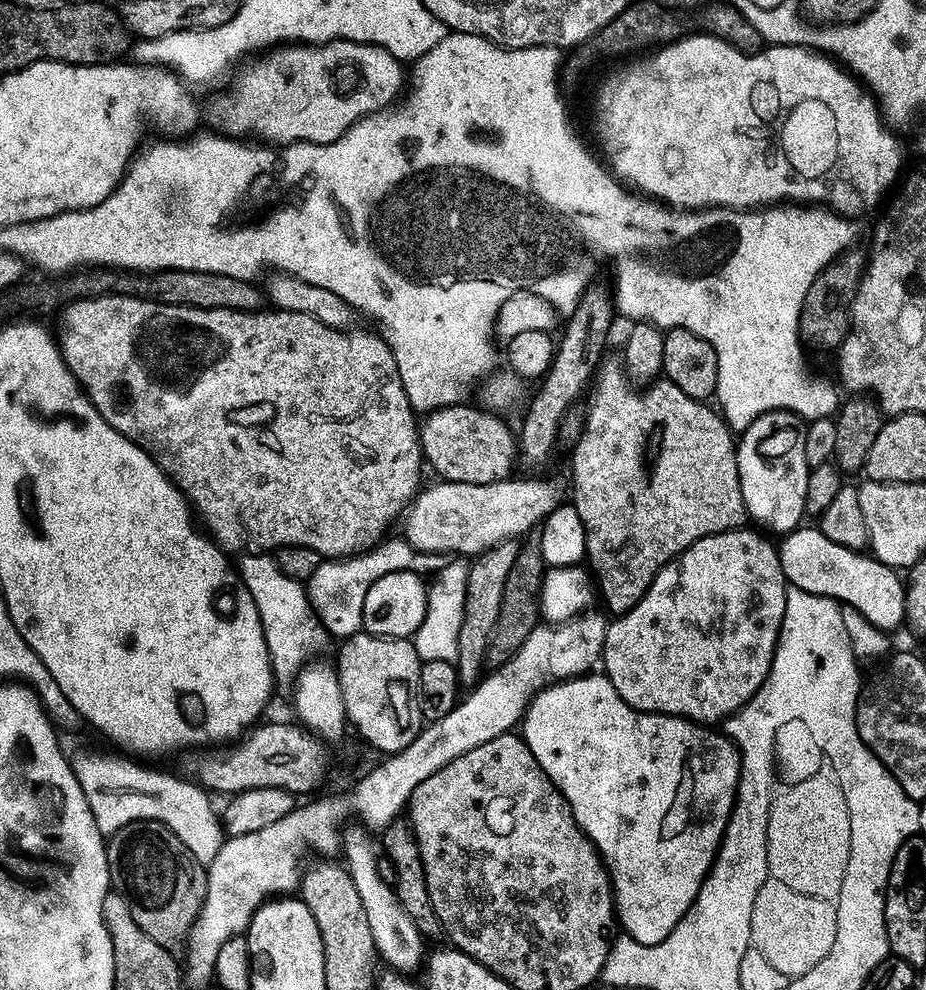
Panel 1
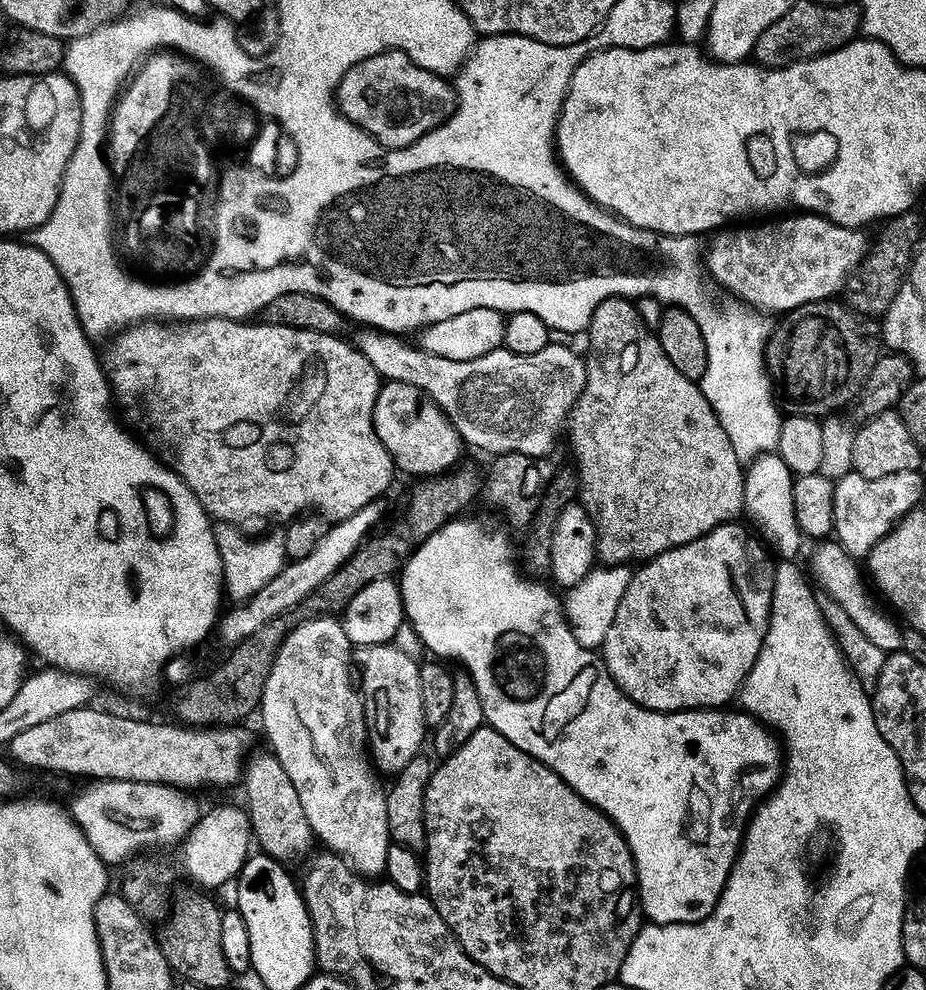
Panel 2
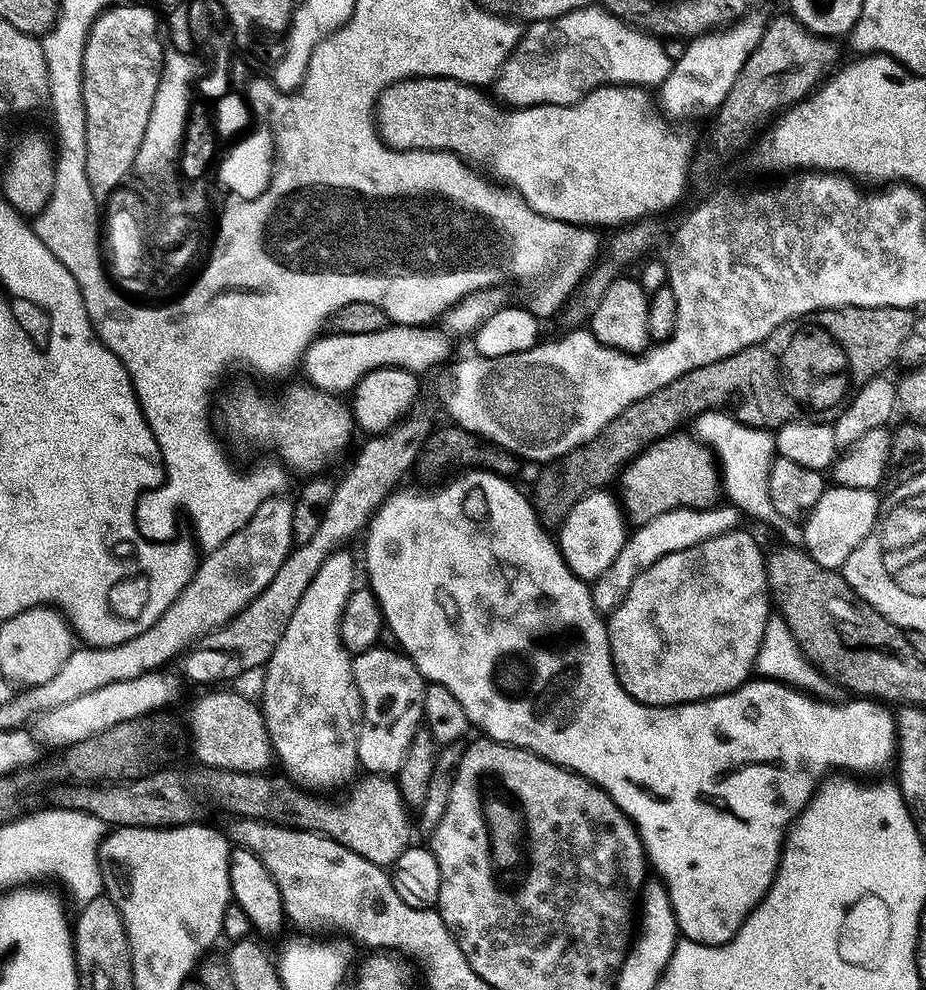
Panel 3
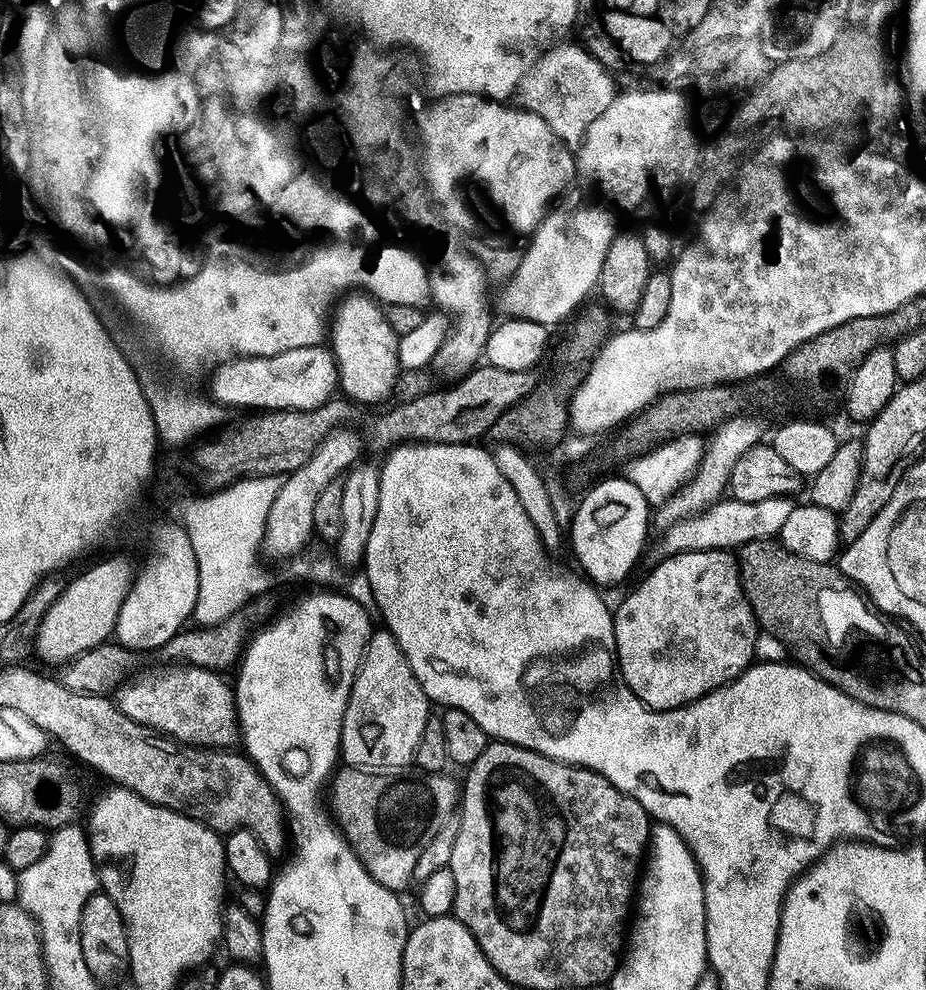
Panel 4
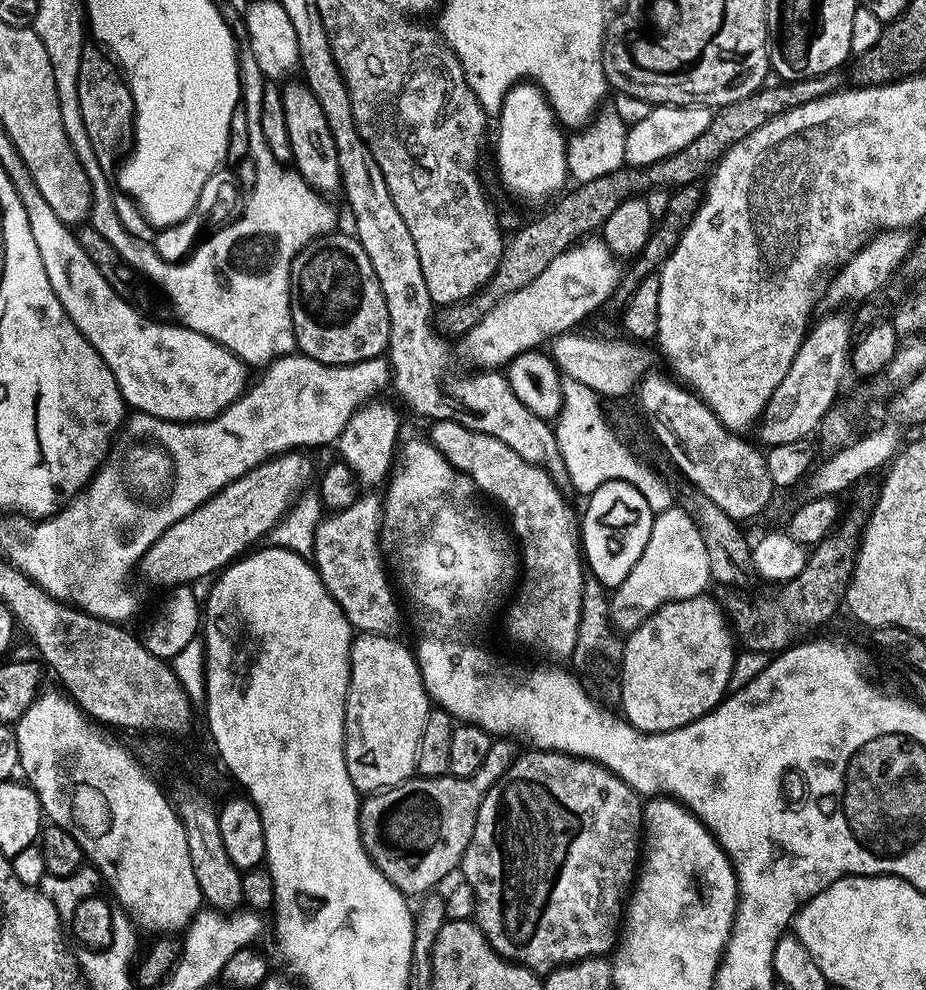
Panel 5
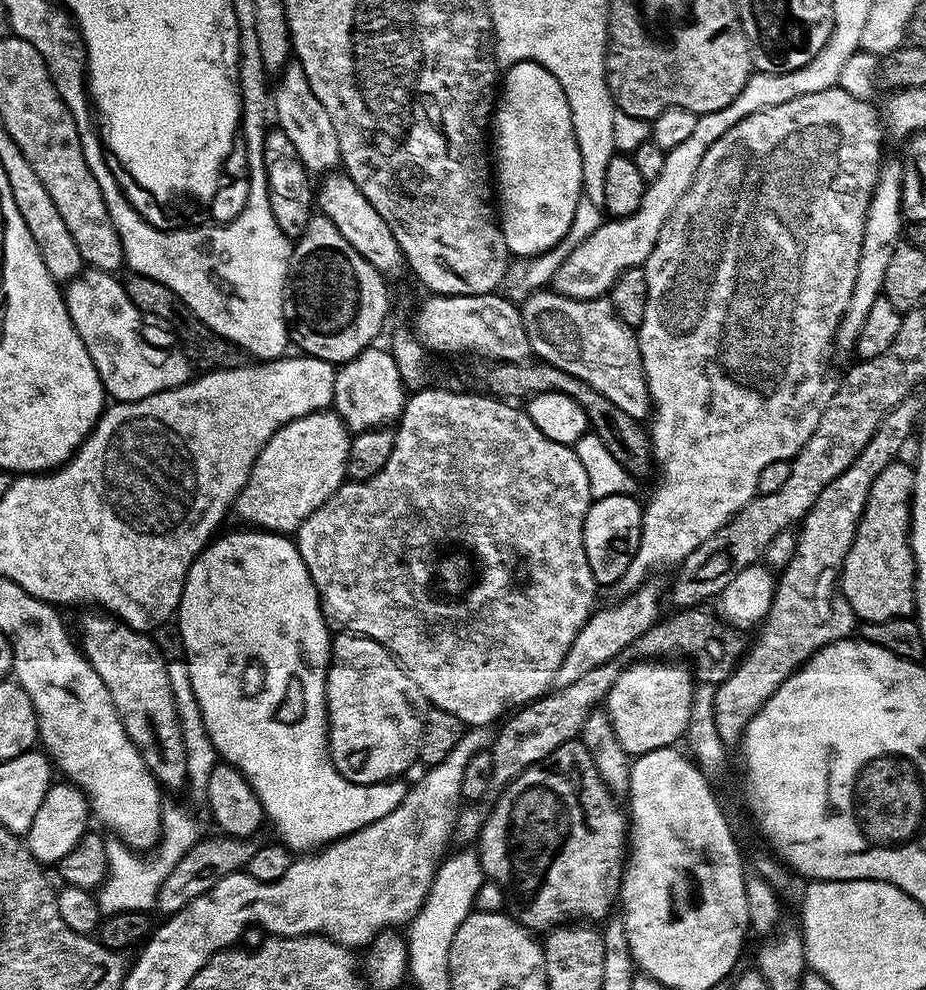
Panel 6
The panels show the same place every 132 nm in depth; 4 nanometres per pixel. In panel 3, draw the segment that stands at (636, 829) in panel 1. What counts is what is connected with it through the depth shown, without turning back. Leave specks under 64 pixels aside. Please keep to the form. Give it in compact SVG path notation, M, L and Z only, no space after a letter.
M464 470L464 471L461 471L461 472L460 472L460 473L459 473L459 474L456 474L456 475L453 475L453 476L452 476L452 477L454 477L454 478L453 478L453 480L452 480L452 481L450 481L450 482L449 482L449 484L444 484L444 485L442 485L442 486L441 486L441 488L440 488L440 489L438 489L438 490L437 490L437 492L419 492L419 490L418 490L418 489L416 489L416 488L404 488L404 487L401 487L401 488L400 488L400 489L399 489L399 490L397 490L397 491L395 491L395 492L393 492L393 493L392 493L392 495L391 495L391 496L389 496L389 497L388 497L388 499L387 499L387 500L385 500L385 501L384 501L384 503L383 503L383 504L381 504L381 506L380 506L380 509L378 509L378 510L377 510L377 512L375 512L375 513L374 513L374 515L373 515L373 517L372 517L372 519L371 519L371 521L370 521L370 523L369 523L369 525L368 525L368 527L367 527L367 529L366 529L366 537L367 537L367 536L368 536L368 541L366 541L366 542L365 542L365 544L364 544L364 560L363 560L363 556L362 556L362 564L363 564L363 567L364 567L364 564L365 564L365 566L366 566L366 567L368 567L368 584L367 584L367 587L368 587L368 588L369 588L369 589L370 589L370 590L371 590L371 591L372 591L372 592L373 592L373 593L374 593L374 595L376 595L376 601L377 601L377 602L379 602L379 603L380 603L380 613L381 613L381 614L383 614L383 616L384 616L384 622L385 622L385 625L386 625L386 628L387 628L387 631L389 631L389 630L390 630L390 631L392 631L392 636L393 636L393 638L394 638L394 639L396 639L396 640L397 640L397 642L398 642L398 643L400 643L400 644L401 644L401 645L400 645L400 644L397 644L397 645L399 645L399 647L400 647L400 648L401 648L401 649L402 649L402 651L403 651L403 653L404 653L404 655L405 655L405 656L407 656L407 657L408 657L408 659L409 659L409 660L411 660L411 661L412 661L412 663L413 663L413 664L415 664L415 666L416 666L416 669L417 669L417 670L419 670L419 672L420 672L420 674L421 674L421 676L423 676L423 677L424 677L424 679L425 679L425 681L428 681L428 682L435 682L435 683L437 683L437 684L441 684L441 685L442 685L442 686L446 686L446 690L450 690L450 691L452 691L452 692L453 692L453 693L454 693L454 698L458 698L458 702L462 702L462 710L466 710L466 714L467 714L467 715L468 715L468 719L469 719L469 721L471 721L471 723L472 723L472 724L473 724L473 725L475 725L475 727L476 727L476 724L477 724L477 726L478 726L478 727L480 727L480 728L481 728L481 730L482 730L482 731L484 731L484 732L481 732L481 733L483 733L483 735L484 735L484 736L485 736L485 737L487 737L487 739L490 739L490 740L497 740L497 741L498 741L498 742L502 742L502 743L503 743L503 744L513 744L513 745L514 745L514 746L518 746L518 747L519 747L519 748L525 748L525 749L526 749L526 750L530 750L530 751L531 751L531 752L536 752L536 753L538 753L538 755L540 755L540 756L544 756L544 757L546 757L546 759L548 759L548 760L549 760L549 761L550 761L550 762L554 762L554 763L555 763L555 764L560 764L560 765L561 765L561 766L562 766L562 767L564 767L564 768L568 768L568 769L570 769L570 771L571 771L571 772L577 772L577 773L578 773L578 774L582 774L582 775L583 775L583 776L585 776L585 778L587 778L587 779L588 779L588 780L589 780L589 781L590 781L590 782L594 782L594 783L595 783L595 784L596 784L596 785L597 785L597 786L599 786L599 788L601 788L601 789L602 789L602 790L606 790L606 794L610 794L610 798L614 798L614 802L615 802L615 803L616 803L616 804L617 804L617 805L618 805L618 807L619 807L619 808L620 808L620 809L622 809L622 810L623 810L623 811L624 811L624 812L625 812L625 813L626 813L626 815L628 815L628 816L629 816L629 818L631 818L631 819L632 819L632 821L633 821L633 822L634 822L634 826L635 826L635 827L636 827L636 829L637 829L637 830L638 830L638 834L639 834L639 835L640 835L640 841L642 841L642 843L644 843L644 854L645 854L645 857L646 857L646 859L647 859L647 861L648 861L648 863L649 863L649 865L650 865L650 868L651 868L651 871L652 871L652 872L653 872L653 873L655 873L655 875L656 875L656 876L657 876L657 877L658 877L658 879L659 879L659 881L660 881L660 883L661 883L661 884L663 884L663 885L664 885L664 887L665 887L665 888L667 888L667 889L668 889L668 897L669 897L669 898L670 898L670 902L671 902L671 903L672 903L672 909L673 909L673 910L674 910L674 914L675 914L675 915L676 915L676 927L677 927L677 929L678 929L678 932L679 932L679 935L680 935L680 936L681 936L681 937L683 937L683 939L685 939L685 940L693 940L693 941L694 941L694 942L698 942L698 943L699 943L699 944L707 944L707 945L709 945L709 946L715 946L715 945L717 945L717 944L724 944L724 943L725 943L725 942L726 942L726 941L727 941L727 940L729 940L729 939L730 939L730 938L734 938L734 934L735 934L735 933L736 933L736 931L738 931L738 929L739 929L739 928L740 928L740 927L741 927L741 926L742 926L742 922L743 922L743 921L744 921L744 920L745 920L745 918L747 918L747 917L748 917L748 915L749 915L749 914L750 914L750 913L751 913L751 912L752 912L752 911L754 911L754 910L755 910L755 909L756 909L756 907L757 907L757 906L758 906L758 902L759 902L759 901L760 901L760 899L762 899L762 897L763 897L763 896L764 896L764 895L766 895L766 894L767 894L767 893L768 893L768 891L769 891L769 890L770 890L770 886L771 886L771 885L772 885L772 880L773 880L773 878L774 878L774 877L775 877L775 876L776 876L776 868L777 868L777 866L778 866L778 865L779 865L779 864L780 864L780 850L781 850L781 848L783 848L783 846L784 846L784 837L785 837L785 836L787 836L787 834L788 834L788 829L789 829L789 828L791 828L791 827L792 827L792 821L793 821L793 820L795 820L795 819L796 819L796 817L797 817L797 816L799 816L799 814L800 814L800 811L801 811L801 810L803 810L803 808L804 808L804 807L805 807L805 806L806 806L806 805L808 805L808 804L809 804L809 802L810 802L810 801L812 801L812 795L814 795L814 794L815 794L815 793L816 793L816 790L817 790L817 788L819 788L819 787L820 787L820 785L821 785L821 783L822 783L822 781L823 781L823 780L824 780L824 779L825 779L825 777L827 777L827 776L828 776L828 775L829 775L829 773L831 773L831 772L832 772L832 771L833 771L833 770L843 770L843 771L844 771L844 772L845 772L845 773L848 773L848 774L860 774L860 773L856 773L856 772L880 772L880 771L882 771L882 770L883 770L883 768L884 768L884 767L886 767L886 766L887 766L887 764L888 764L888 763L889 763L889 764L890 764L890 765L891 765L891 764L892 764L892 763L893 763L893 760L894 760L894 753L895 753L895 751L896 751L896 722L895 722L895 719L894 719L894 716L893 716L893 713L892 713L892 712L891 712L891 711L890 711L890 712L889 712L889 713L888 713L888 712L887 712L887 710L886 710L886 709L884 709L884 708L883 708L883 706L882 706L882 705L880 705L880 704L876 704L876 703L880 703L880 702L873 702L873 701L872 701L872 700L871 700L871 699L868 699L868 698L852 698L852 701L850 701L850 702L849 702L849 704L840 704L840 705L836 705L836 704L827 704L827 703L828 703L828 702L829 702L829 701L828 701L828 700L827 700L827 699L824 699L824 698L817 698L817 697L815 697L815 696L813 696L813 695L811 695L811 694L809 694L809 693L806 693L806 692L801 692L801 691L800 691L800 689L798 689L798 688L791 688L791 687L790 687L790 686L789 686L789 684L783 684L783 683L782 683L782 681L780 681L780 680L765 680L765 679L763 679L763 678L752 678L752 679L749 679L749 681L748 681L748 683L747 683L747 684L743 684L743 686L742 686L742 687L740 687L740 688L736 688L736 689L735 689L735 690L734 690L734 691L733 691L733 692L727 692L727 693L726 693L726 695L724 695L724 696L715 696L715 697L714 697L714 698L710 698L710 699L709 699L709 700L696 700L696 701L695 701L695 702L693 702L693 703L692 703L692 704L674 704L674 705L672 705L672 707L671 707L671 708L655 708L655 707L654 707L654 706L650 706L650 705L649 705L649 704L640 704L640 703L638 703L638 701L637 701L637 700L635 700L635 698L634 698L634 697L633 697L633 696L631 696L631 695L630 695L630 694L626 694L626 690L625 690L625 689L624 689L624 688L623 688L623 686L621 686L621 685L620 685L620 683L619 683L619 682L618 682L618 678L617 678L617 677L616 677L616 671L615 671L615 670L614 670L614 666L613 666L613 665L612 665L612 655L611 655L611 654L610 654L610 642L609 642L609 641L608 641L608 626L607 626L607 623L606 623L606 620L605 620L605 617L604 617L604 616L603 616L603 615L602 615L602 614L601 614L601 613L600 613L600 612L599 612L599 611L597 611L597 609L596 609L596 608L595 608L595 604L594 604L594 602L593 602L593 601L592 601L592 589L591 589L591 587L589 587L589 585L588 585L588 584L587 584L587 583L585 583L585 581L583 581L583 580L581 580L581 579L580 579L580 577L579 577L579 576L576 576L576 575L575 575L575 574L573 574L573 573L572 573L572 571L571 571L571 570L570 570L570 566L569 566L569 565L568 565L568 563L567 563L567 562L565 562L565 560L564 560L564 556L563 556L563 555L562 555L562 554L561 554L561 553L560 553L560 545L559 545L559 543L557 543L557 541L556 541L556 540L555 540L555 539L553 539L553 537L552 537L552 540L551 540L551 538L550 538L550 537L548 537L548 536L551 536L551 535L550 535L550 532L549 532L549 529L547 529L547 528L544 528L544 527L543 527L543 526L541 526L541 524L540 524L540 520L539 520L539 518L538 518L538 517L537 517L537 516L536 516L536 511L535 511L535 510L534 510L534 509L532 509L532 501L531 501L531 499L529 499L529 497L528 497L528 496L527 496L527 495L525 495L525 493L524 493L524 496L523 496L523 494L522 494L522 493L520 493L520 492L519 492L519 490L518 490L518 489L516 489L516 488L515 488L515 486L514 486L514 485L512 485L512 484L511 484L511 483L512 483L512 482L513 482L513 481L512 481L512 480L511 480L511 479L509 479L509 477L506 477L506 476L500 476L500 475L498 475L498 474L497 474L497 473L494 473L494 472L492 472L492 471L481 471L481 470Z

